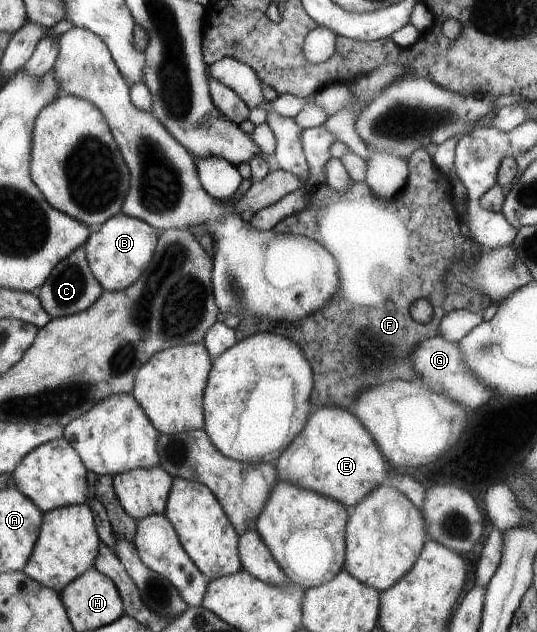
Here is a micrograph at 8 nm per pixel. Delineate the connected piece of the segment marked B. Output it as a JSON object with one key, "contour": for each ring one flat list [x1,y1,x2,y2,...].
{"contour":[[116,214,94,229,84,244,87,262,104,290,125,290,137,280,151,261,159,231,149,223,124,214]]}

